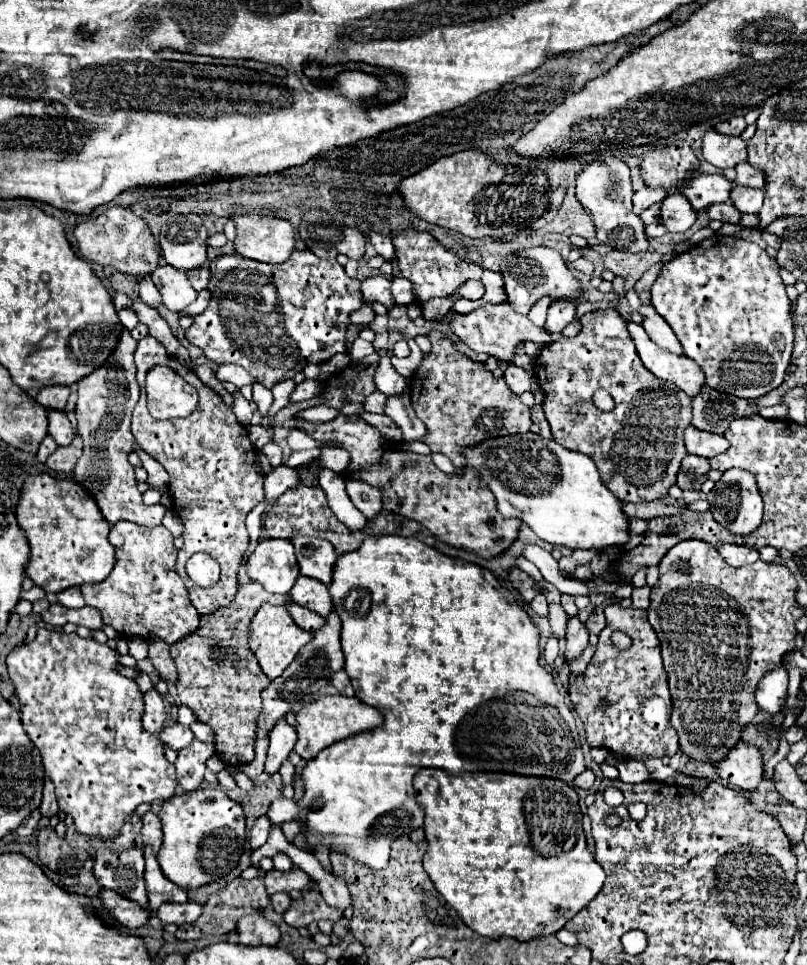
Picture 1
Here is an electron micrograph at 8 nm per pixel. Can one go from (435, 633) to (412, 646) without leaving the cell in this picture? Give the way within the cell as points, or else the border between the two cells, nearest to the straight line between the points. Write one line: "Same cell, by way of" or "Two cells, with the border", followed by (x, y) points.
Same cell, by way of (449, 645), (437, 649)

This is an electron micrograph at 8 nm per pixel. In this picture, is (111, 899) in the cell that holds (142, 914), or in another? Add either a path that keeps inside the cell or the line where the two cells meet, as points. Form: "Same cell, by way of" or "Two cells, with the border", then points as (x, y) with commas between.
Same cell, by way of (134, 908)

